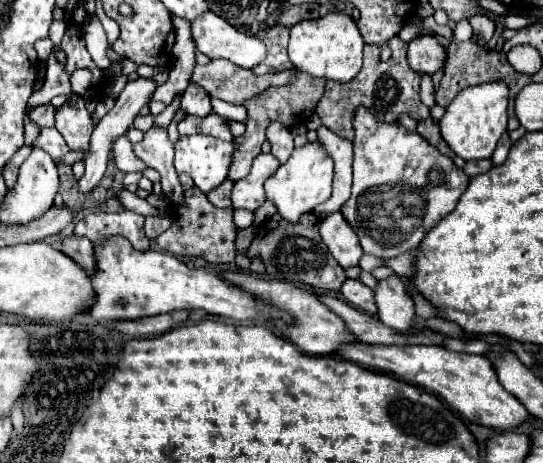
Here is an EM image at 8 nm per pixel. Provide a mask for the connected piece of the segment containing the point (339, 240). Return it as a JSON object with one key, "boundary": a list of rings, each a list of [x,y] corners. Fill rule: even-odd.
{"boundary":[[[339,212],[323,218],[321,238],[327,244],[333,258],[343,268],[351,268],[359,264],[359,258],[363,256],[363,248],[359,246],[357,234],[351,230],[351,226],[345,222],[345,218]]]}

